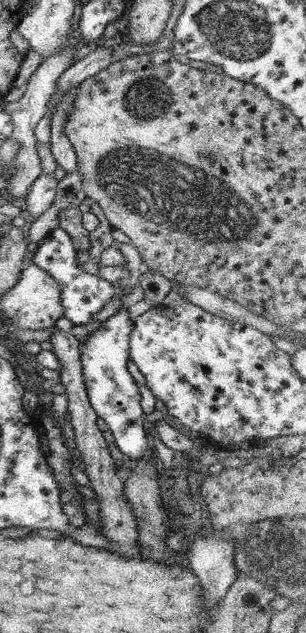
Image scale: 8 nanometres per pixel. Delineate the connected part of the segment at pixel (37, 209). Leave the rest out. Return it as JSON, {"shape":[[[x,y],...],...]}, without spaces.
{"shape":[[[42,172],[31,184],[29,193],[25,199],[24,207],[38,218],[51,205],[56,194],[59,173],[49,174]]]}

